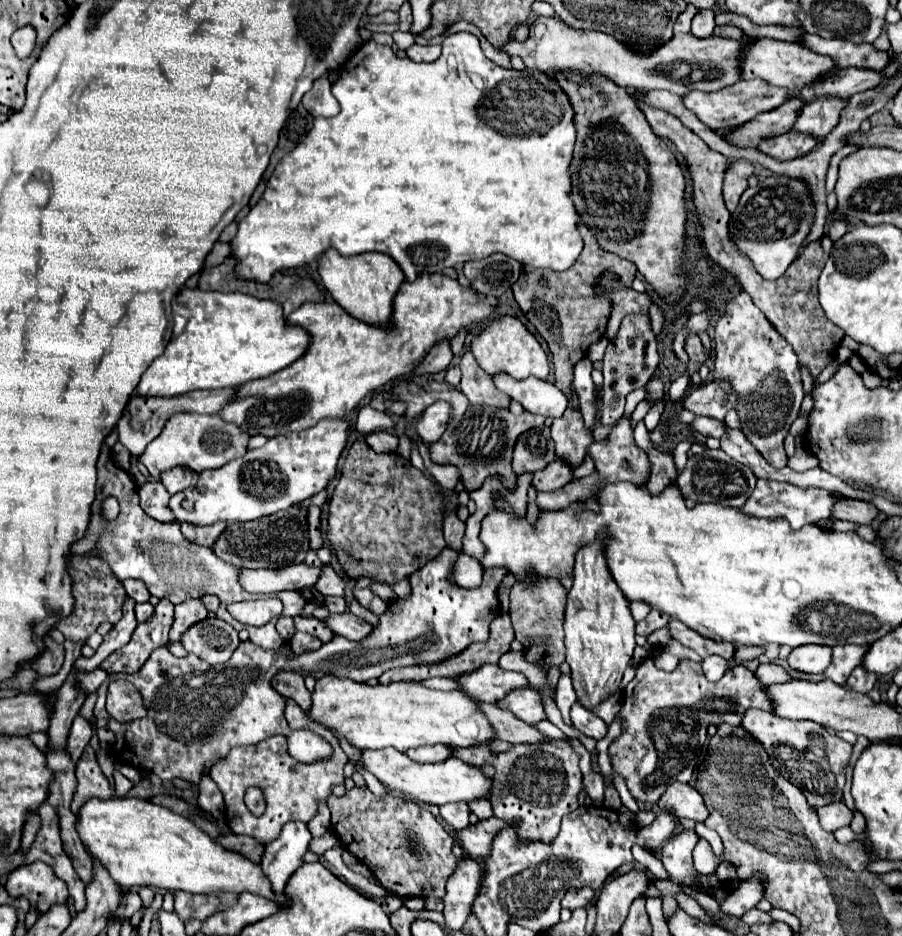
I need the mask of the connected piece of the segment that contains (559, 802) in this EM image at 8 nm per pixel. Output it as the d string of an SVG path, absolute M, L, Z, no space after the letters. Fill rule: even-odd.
M551 740L545 744L515 744L503 754L491 754L489 746L481 744L473 748L453 748L453 756L463 758L467 764L473 764L473 766L483 766L483 764L495 766L493 800L491 800L495 816L503 820L519 820L515 830L521 836L521 840L545 840L545 842L553 840L553 836L557 836L559 832L561 818L579 806L577 796L583 790L579 756L565 740Z

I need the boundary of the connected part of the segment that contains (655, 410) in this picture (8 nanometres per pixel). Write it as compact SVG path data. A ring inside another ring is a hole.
M659 400L654 403L652 408L644 417L644 423L648 431L652 431L657 427L658 423L661 420L661 416L662 416L664 408L665 408L665 401Z

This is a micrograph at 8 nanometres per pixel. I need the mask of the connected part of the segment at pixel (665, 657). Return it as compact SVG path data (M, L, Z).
M661 652L661 654L659 654L659 658L657 658L657 666L659 666L661 670L665 670L665 672L671 672L671 670L675 670L679 662L681 662L681 658L677 658L677 656L671 656L669 652Z

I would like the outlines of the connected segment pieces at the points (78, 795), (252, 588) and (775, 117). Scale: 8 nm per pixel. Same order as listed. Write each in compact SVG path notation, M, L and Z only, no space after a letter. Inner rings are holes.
M91 746L85 748L79 764L77 764L77 790L71 802L71 810L75 812L75 816L79 814L79 808L91 800L91 798L99 798L99 800L107 800L111 798L113 790L109 780L105 778L105 774L101 772L97 760L95 760L95 752Z
M301 562L275 570L241 570L239 580L247 592L275 594L281 590L311 588L319 580L319 574L321 574L321 566L311 568L305 562Z
M791 96L783 106L763 112L749 124L735 128L731 134L727 134L727 140L739 148L747 148L747 146L757 146L759 140L785 134L793 128L803 106L805 100L801 100L801 96Z

